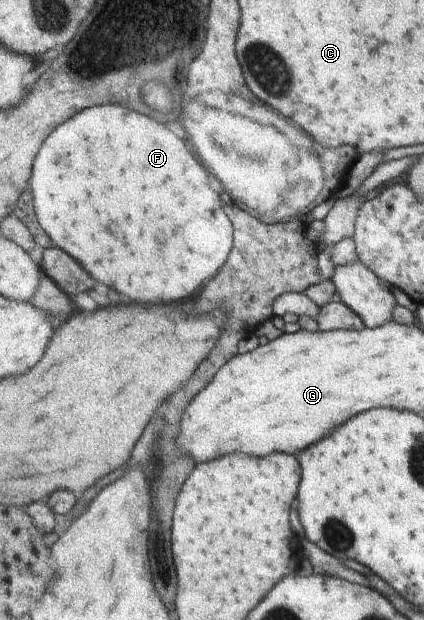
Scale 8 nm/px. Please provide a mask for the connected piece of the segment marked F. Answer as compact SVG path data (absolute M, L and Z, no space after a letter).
M118 104L97 105L82 110L58 126L47 137L43 150L39 151L39 158L34 160L34 172L29 188L34 194L36 215L43 230L53 239L61 250L70 254L95 280L107 284L109 288L129 296L133 302L141 304L174 304L193 296L201 284L210 281L225 265L234 248L234 223L230 215L223 210L223 200L209 184L207 170L199 164L199 160L191 154L187 144L173 134L173 131L154 113L144 115Z

